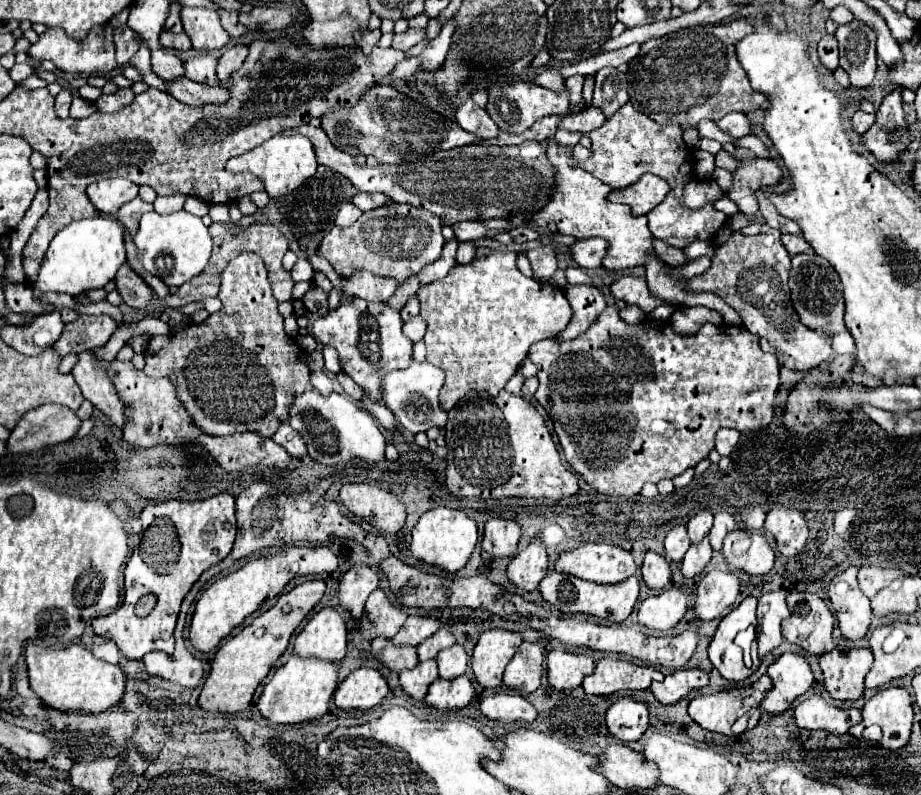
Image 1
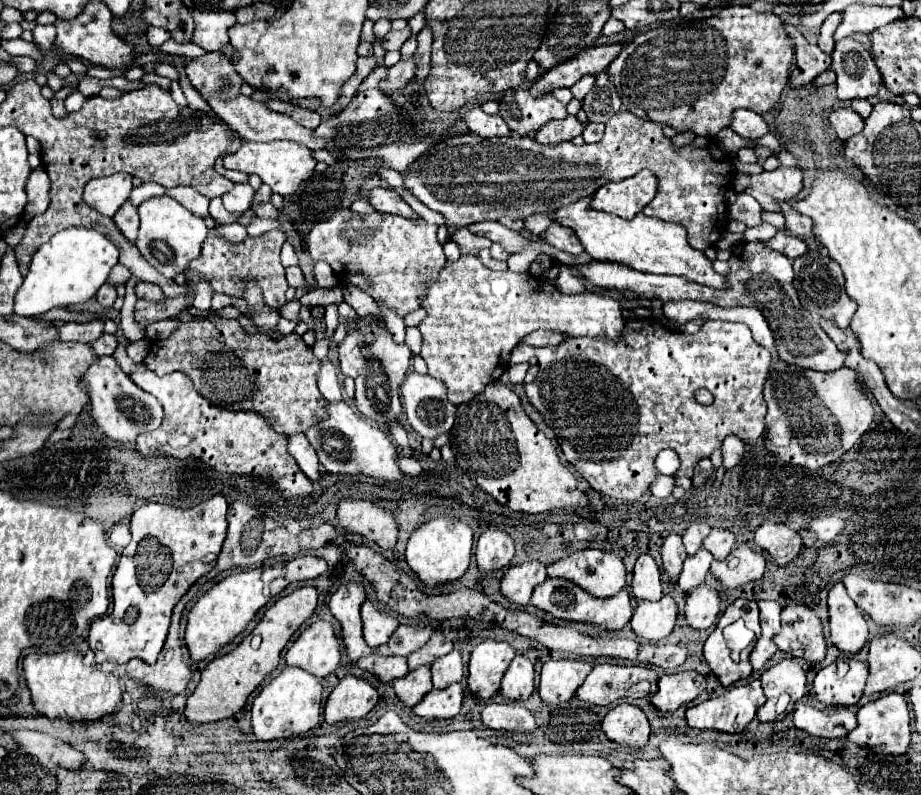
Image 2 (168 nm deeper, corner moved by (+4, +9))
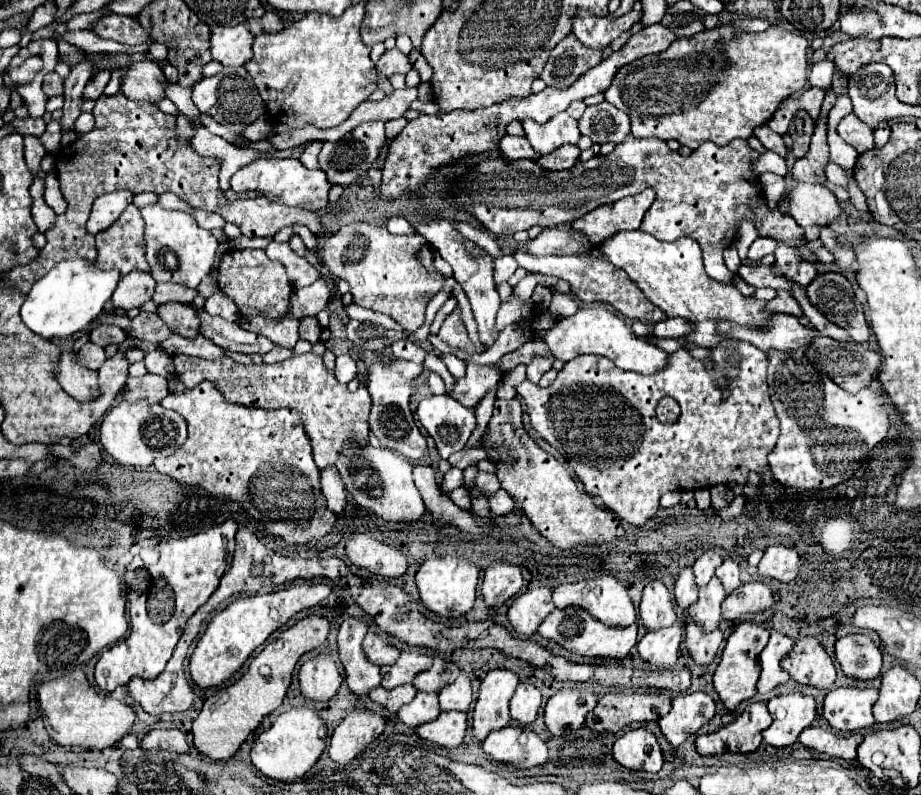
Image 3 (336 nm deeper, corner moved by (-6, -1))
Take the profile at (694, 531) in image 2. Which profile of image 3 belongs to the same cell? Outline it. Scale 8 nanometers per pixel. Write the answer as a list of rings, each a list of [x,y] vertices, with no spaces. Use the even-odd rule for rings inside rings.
[[[714,549],[704,551],[704,553],[696,559],[696,563],[694,563],[694,573],[696,573],[696,583],[698,583],[698,587],[706,585],[706,583],[712,579],[714,569],[716,569],[720,563],[722,563],[722,555],[720,555],[718,551],[714,551]]]

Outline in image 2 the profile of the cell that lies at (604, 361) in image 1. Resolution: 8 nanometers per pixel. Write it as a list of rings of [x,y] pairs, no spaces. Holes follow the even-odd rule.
[[[632,319],[626,323],[620,343],[600,341],[592,337],[568,339],[556,347],[530,347],[520,343],[512,349],[510,361],[536,357],[540,371],[536,381],[512,385],[508,375],[500,377],[508,387],[522,387],[528,401],[554,431],[566,461],[590,483],[590,487],[606,497],[628,503],[638,501],[658,477],[654,459],[662,449],[674,449],[680,457],[680,477],[692,477],[700,459],[710,457],[722,447],[724,437],[736,435],[748,447],[754,447],[764,431],[766,401],[762,387],[768,377],[772,357],[768,349],[756,345],[750,329],[744,323],[706,321],[694,335],[666,329],[656,319]],[[696,389],[708,389],[714,395],[710,407],[694,399]]]

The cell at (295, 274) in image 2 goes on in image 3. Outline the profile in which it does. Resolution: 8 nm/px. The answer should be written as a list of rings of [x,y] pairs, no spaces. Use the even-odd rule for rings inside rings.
[[[318,279],[308,287],[294,289],[294,295],[290,299],[290,303],[292,303],[290,315],[298,317],[298,319],[308,317],[308,315],[318,315],[326,307],[328,299],[330,299],[330,291],[328,291],[324,279]]]

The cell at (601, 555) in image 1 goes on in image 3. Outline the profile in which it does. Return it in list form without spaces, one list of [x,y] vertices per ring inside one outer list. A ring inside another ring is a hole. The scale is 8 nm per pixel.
[[[598,575],[594,579],[584,579],[578,583],[564,583],[554,589],[554,605],[556,607],[568,607],[578,605],[586,607],[590,615],[594,615],[598,621],[606,625],[630,625],[636,621],[636,611],[632,605],[632,599],[628,597],[626,587],[614,577],[614,575]]]

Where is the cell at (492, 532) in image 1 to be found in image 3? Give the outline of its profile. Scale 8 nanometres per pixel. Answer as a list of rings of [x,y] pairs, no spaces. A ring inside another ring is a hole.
[[[496,561],[484,573],[484,581],[482,581],[484,593],[482,595],[484,595],[486,605],[494,607],[518,595],[522,585],[524,585],[524,579],[522,579],[520,567],[504,563],[504,561]]]

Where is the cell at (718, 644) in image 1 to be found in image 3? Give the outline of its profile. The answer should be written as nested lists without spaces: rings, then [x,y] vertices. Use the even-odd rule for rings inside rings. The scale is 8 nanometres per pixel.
[[[754,621],[740,623],[728,637],[722,657],[720,657],[720,663],[714,673],[714,689],[718,691],[718,695],[724,701],[728,711],[734,711],[740,701],[750,699],[756,693],[756,681],[760,675],[758,655],[762,653],[766,643],[768,643],[768,629],[764,629],[762,625],[756,625]]]

